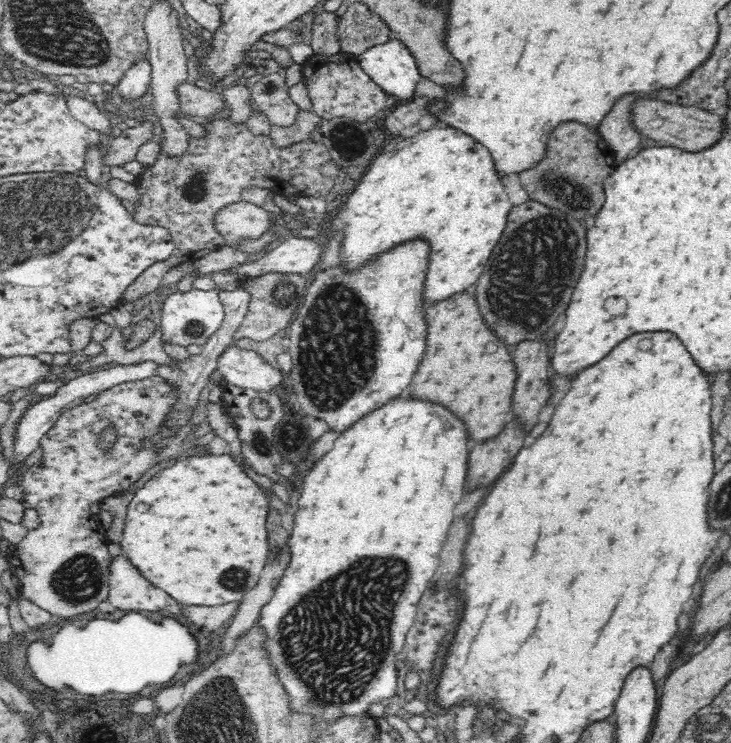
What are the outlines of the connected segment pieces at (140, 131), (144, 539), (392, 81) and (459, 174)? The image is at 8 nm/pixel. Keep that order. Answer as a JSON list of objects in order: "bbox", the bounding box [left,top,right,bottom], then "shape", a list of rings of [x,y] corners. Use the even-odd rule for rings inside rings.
[{"bbox":[103,122,153,168],"shape":[[[148,122],[141,127],[130,127],[121,131],[121,135],[108,141],[108,150],[103,157],[103,164],[108,168],[124,167],[126,163],[134,161],[140,144],[146,142],[148,138],[153,138],[152,130],[151,123]]]},{"bbox":[122,456,268,606],"shape":[[[192,456],[150,478],[128,506],[122,556],[154,586],[184,606],[218,606],[240,600],[260,576],[268,556],[268,500],[230,456]]]},{"bbox":[358,36,421,101],"shape":[[[392,36],[390,40],[370,46],[358,55],[363,69],[385,90],[386,93],[396,95],[398,101],[415,99],[413,91],[419,81],[421,72],[413,52],[399,36]]]},{"bbox":[331,127,512,306],"shape":[[[433,127],[395,146],[392,152],[382,152],[382,156],[372,162],[356,190],[348,196],[346,204],[342,204],[342,210],[332,218],[331,230],[336,234],[332,243],[338,245],[336,260],[344,272],[358,272],[358,266],[366,266],[396,246],[424,240],[430,246],[430,256],[422,302],[424,306],[434,306],[466,292],[478,282],[492,248],[500,240],[512,204],[508,202],[506,192],[502,192],[502,182],[496,178],[490,152],[454,128]]]}]

